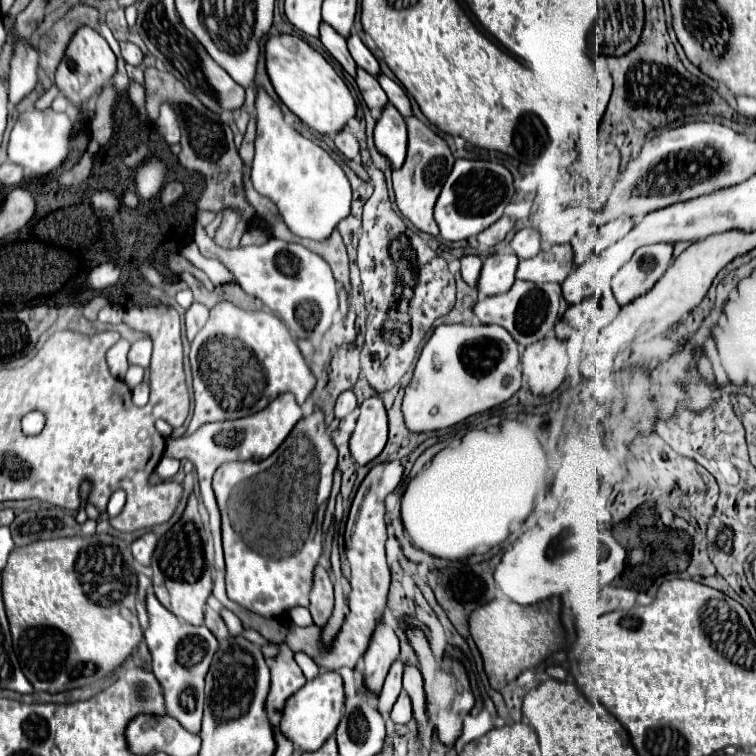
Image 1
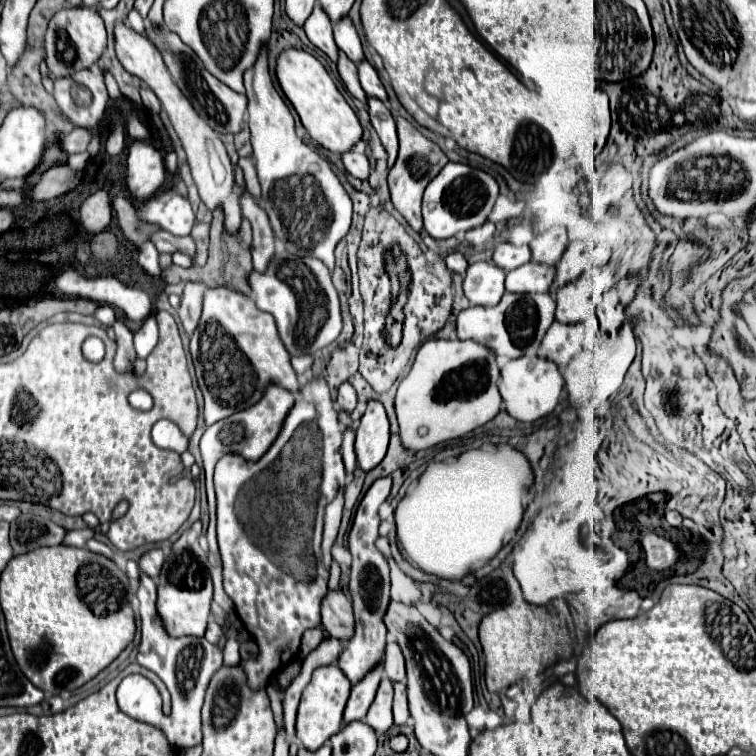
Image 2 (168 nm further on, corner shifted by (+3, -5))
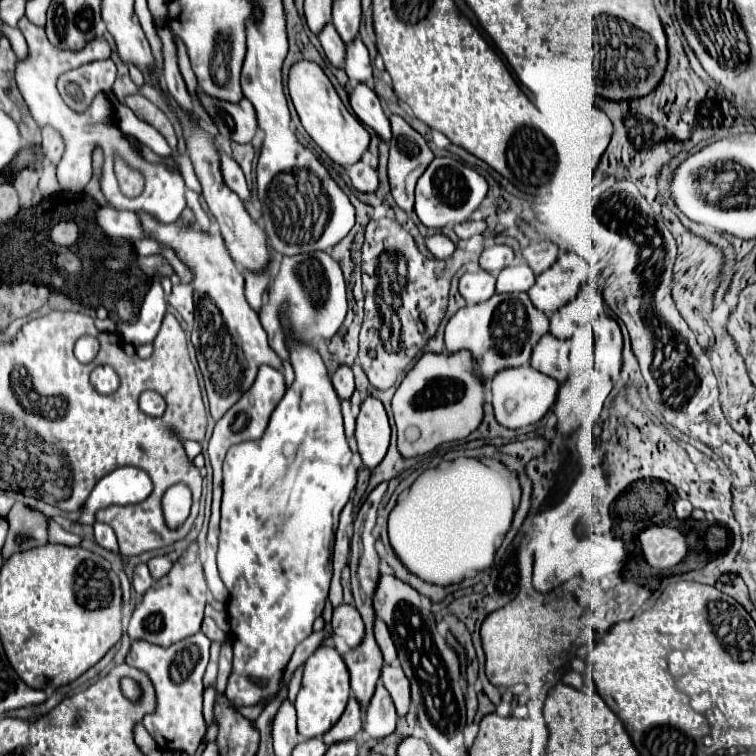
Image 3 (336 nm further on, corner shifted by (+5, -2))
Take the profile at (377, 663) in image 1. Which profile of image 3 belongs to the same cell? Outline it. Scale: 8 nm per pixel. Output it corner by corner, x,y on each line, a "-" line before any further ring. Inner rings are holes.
352,694
348,700
348,706
346,706
344,714
340,716
340,720
336,722
336,726
332,730
328,730
328,734
324,734
324,742
330,746
334,742
342,742
344,738
356,738
362,730
362,716
364,716
362,704

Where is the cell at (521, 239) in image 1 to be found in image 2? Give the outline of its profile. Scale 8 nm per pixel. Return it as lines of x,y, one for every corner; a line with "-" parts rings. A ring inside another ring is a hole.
500,243
494,247
494,255
492,255
492,261
494,265
498,265
500,269
504,271
512,271
524,263
528,263
532,259
530,255
530,249
526,245
510,245
510,243

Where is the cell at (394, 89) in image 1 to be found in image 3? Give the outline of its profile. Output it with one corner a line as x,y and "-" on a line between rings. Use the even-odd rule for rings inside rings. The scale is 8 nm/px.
360,38
356,42
350,42
346,46
346,64
344,72
348,74
350,80
362,82
362,84
372,84
372,64
366,46
362,44

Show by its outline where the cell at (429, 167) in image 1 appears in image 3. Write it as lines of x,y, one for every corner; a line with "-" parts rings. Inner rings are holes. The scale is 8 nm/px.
390,116
392,124
392,142
390,142
390,160
388,160
388,180
390,180
390,190
396,200
396,204
406,212
414,212
414,188
418,178
424,174
428,164
434,160
434,152
430,150
428,142
400,116

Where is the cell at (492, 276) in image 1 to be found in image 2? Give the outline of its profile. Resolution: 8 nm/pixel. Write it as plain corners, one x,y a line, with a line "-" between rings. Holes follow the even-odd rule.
474,263
464,275
464,293
470,305
496,305
504,295
504,271
492,263

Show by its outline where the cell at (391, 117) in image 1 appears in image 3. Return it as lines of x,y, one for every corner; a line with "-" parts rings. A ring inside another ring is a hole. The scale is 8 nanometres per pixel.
358,84
356,90
350,94
350,106
354,110
354,114
366,124
370,126
384,142
392,140
392,130
390,130
390,120
384,114
378,96
374,94
372,88
368,88
366,84

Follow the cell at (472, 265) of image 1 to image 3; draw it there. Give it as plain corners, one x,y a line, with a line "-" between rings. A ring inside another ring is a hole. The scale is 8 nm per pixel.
442,234
430,236
430,238
426,240
426,246
428,246
428,250
430,250
438,260
448,260
448,258
454,254
454,250
456,250
456,246
454,246
446,236
442,236

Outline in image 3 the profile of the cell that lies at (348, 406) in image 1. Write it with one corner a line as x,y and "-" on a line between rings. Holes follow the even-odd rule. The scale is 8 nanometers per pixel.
340,366
332,374
332,384
334,384
334,390
336,390
336,394
338,394
340,400
350,400
352,398
354,376
352,376
352,370
348,366

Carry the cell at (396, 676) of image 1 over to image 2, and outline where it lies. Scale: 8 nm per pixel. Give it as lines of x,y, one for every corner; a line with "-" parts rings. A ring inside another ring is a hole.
384,675
376,693
376,699
366,715
366,725
376,733
384,733
392,727
392,681

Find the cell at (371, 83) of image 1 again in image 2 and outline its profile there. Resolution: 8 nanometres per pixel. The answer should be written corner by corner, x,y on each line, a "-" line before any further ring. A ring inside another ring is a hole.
338,53
338,73
340,73
340,79
342,83
346,85
346,89
360,101
366,101
366,93
360,89
358,85
358,71
356,71
356,63
352,63
346,53

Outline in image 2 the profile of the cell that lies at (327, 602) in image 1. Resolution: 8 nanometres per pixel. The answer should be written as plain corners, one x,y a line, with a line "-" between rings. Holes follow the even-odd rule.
338,589
330,591
322,601
322,627
340,639
348,641
354,635
354,613
352,599
349,594

